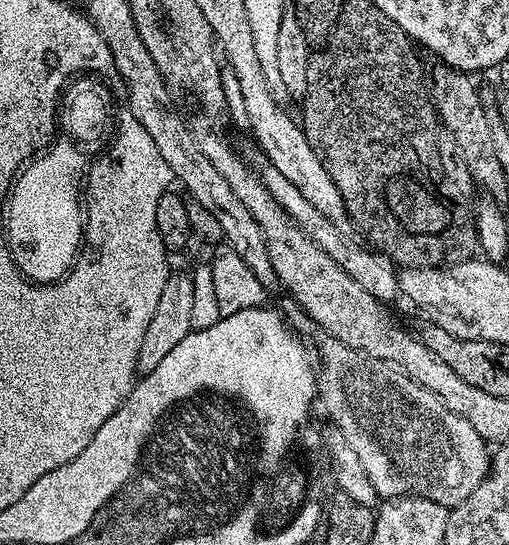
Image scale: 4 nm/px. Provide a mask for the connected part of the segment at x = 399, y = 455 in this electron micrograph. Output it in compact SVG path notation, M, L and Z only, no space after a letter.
M328 334L322 335L321 338L322 340L317 344L317 360L321 365L315 368L316 399L318 401L321 399L321 404L325 407L326 414L333 419L330 420L332 427L340 432L341 438L347 445L348 451L358 457L359 462L363 464L363 468L367 472L372 486L374 486L377 491L378 497L430 500L450 510L456 508L458 504L462 504L467 498L471 498L479 485L484 482L485 477L489 475L489 469L491 467L490 445L477 433L475 426L471 426L471 422L467 422L467 418L459 418L459 414L447 410L447 406L443 406L443 402L438 396L431 394L431 390L419 386L419 382L415 382L415 378L411 378L406 374L398 364L392 364L387 360L380 360L374 356L369 356L365 352L360 352L351 346L347 346Z

